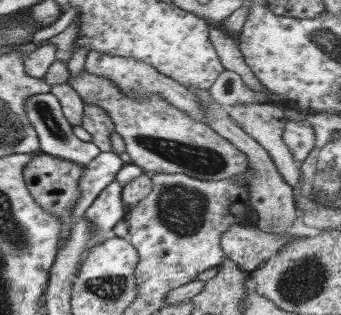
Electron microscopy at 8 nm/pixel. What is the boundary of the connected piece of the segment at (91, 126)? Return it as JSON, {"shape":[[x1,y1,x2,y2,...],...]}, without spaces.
{"shape":[[83,103,81,127,91,135,91,143,100,152,110,152,110,136,114,133,114,125,109,116,93,103]]}

